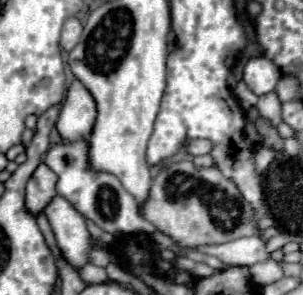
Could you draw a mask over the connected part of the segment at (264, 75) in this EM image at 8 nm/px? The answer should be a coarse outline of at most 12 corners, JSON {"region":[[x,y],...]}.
{"region":[[266,57],[244,67],[244,83],[258,97],[274,91],[280,69]]}

